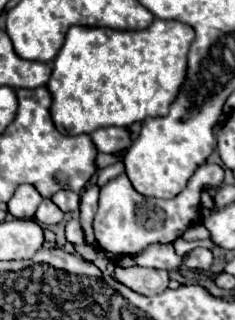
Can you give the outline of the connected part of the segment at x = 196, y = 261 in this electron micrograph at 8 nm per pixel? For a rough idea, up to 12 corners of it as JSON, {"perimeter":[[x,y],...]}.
{"perimeter":[[194,248],[184,256],[190,270],[208,272],[214,254],[208,248]]}

